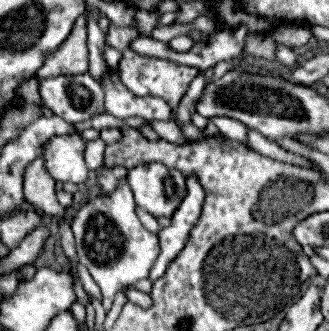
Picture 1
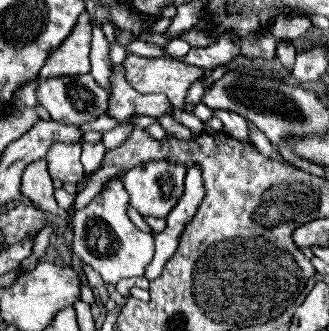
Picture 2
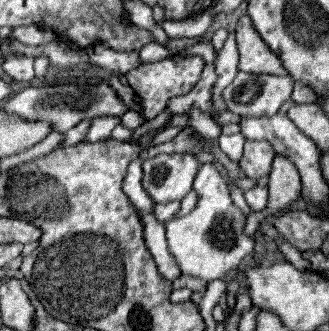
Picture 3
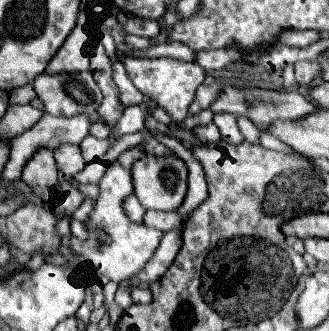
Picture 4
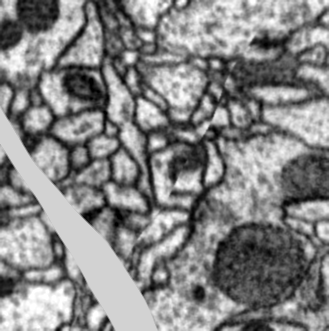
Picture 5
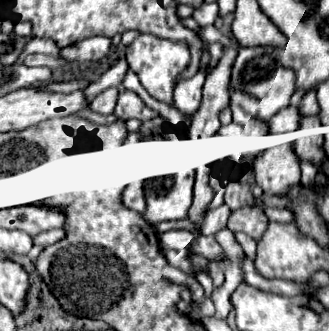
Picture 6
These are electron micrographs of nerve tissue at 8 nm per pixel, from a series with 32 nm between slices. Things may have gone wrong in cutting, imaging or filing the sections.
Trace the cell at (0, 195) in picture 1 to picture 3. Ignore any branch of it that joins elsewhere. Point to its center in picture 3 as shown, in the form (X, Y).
(285, 139)

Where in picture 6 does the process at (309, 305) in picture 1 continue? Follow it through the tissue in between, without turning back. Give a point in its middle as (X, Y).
(10, 280)

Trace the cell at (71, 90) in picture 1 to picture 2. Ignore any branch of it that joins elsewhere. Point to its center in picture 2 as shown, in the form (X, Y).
(79, 100)

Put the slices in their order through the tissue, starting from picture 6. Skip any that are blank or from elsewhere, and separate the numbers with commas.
6, 5, 4, 3, 2, 1

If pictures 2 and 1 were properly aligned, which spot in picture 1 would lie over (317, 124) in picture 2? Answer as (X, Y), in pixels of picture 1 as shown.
(313, 117)

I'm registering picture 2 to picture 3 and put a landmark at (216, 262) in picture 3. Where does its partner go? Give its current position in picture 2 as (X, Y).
(108, 264)

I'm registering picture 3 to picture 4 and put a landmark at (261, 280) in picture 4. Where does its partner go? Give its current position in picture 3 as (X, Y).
(65, 280)

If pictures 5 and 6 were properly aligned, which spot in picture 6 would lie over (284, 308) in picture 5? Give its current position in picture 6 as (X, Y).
(68, 323)

